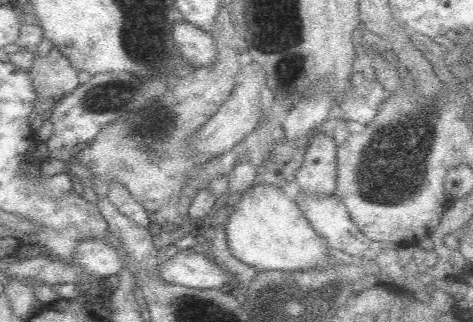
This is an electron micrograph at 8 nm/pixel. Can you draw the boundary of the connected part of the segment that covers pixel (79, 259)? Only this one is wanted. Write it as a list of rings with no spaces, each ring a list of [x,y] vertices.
[[[81,240],[77,244],[77,250],[73,252],[75,264],[83,268],[87,276],[93,276],[95,280],[105,280],[109,276],[117,276],[123,266],[123,258],[119,250],[103,240]]]

